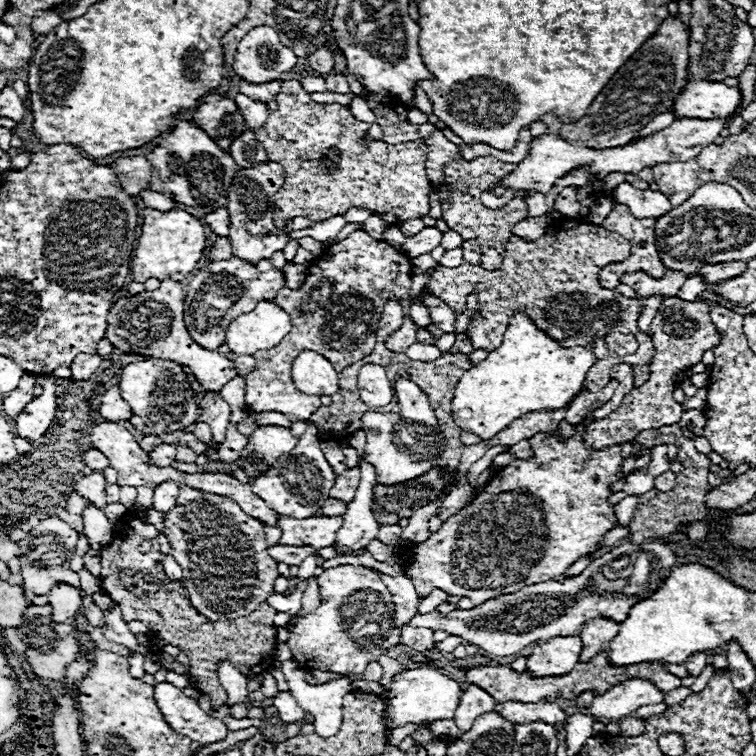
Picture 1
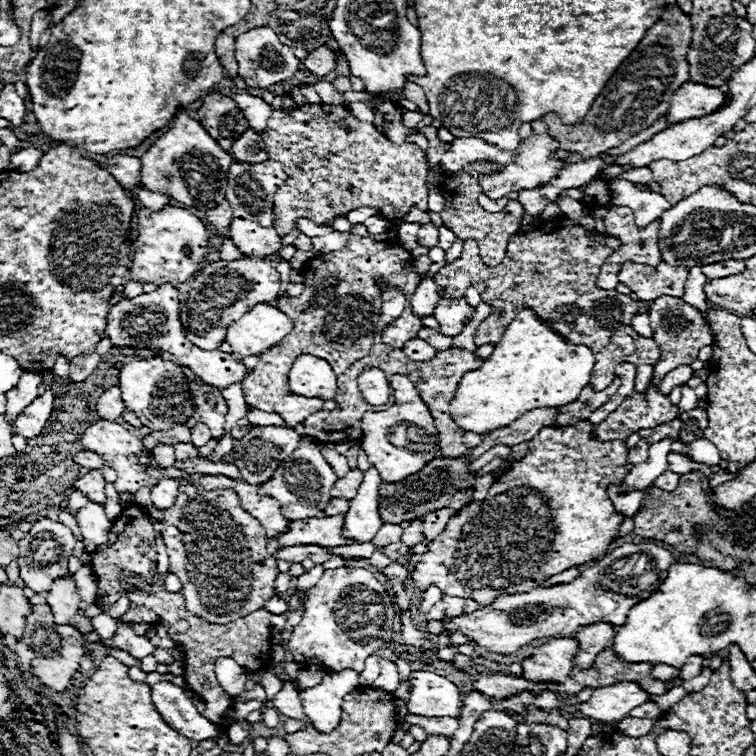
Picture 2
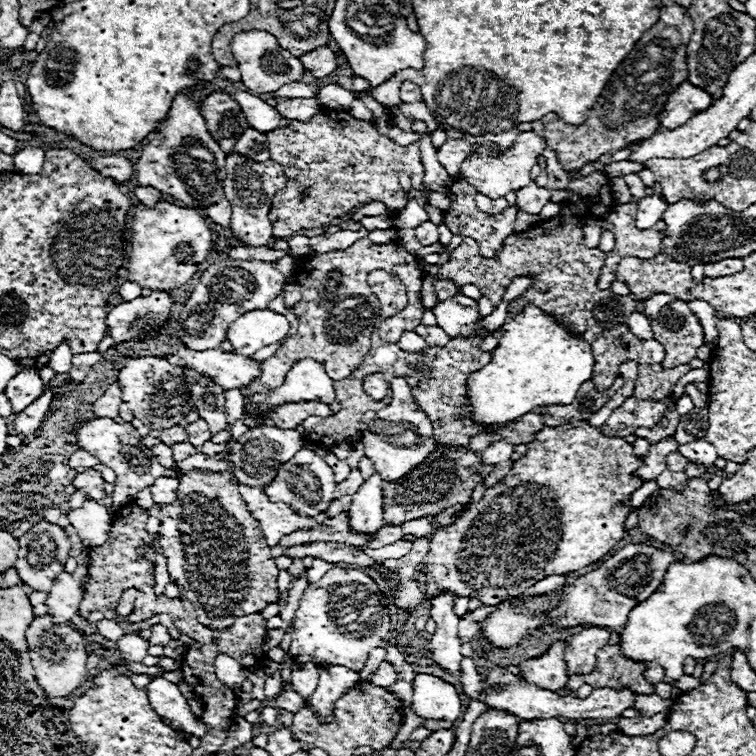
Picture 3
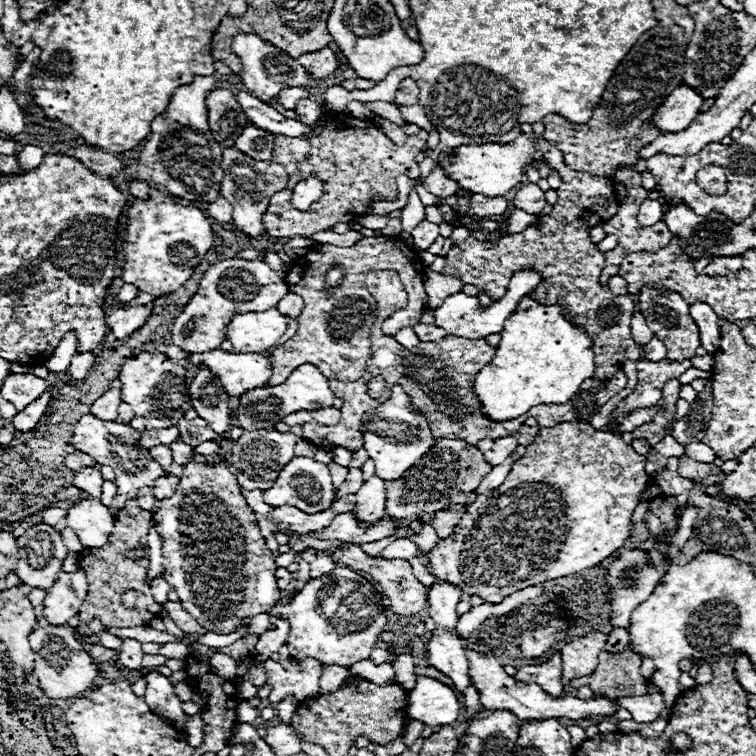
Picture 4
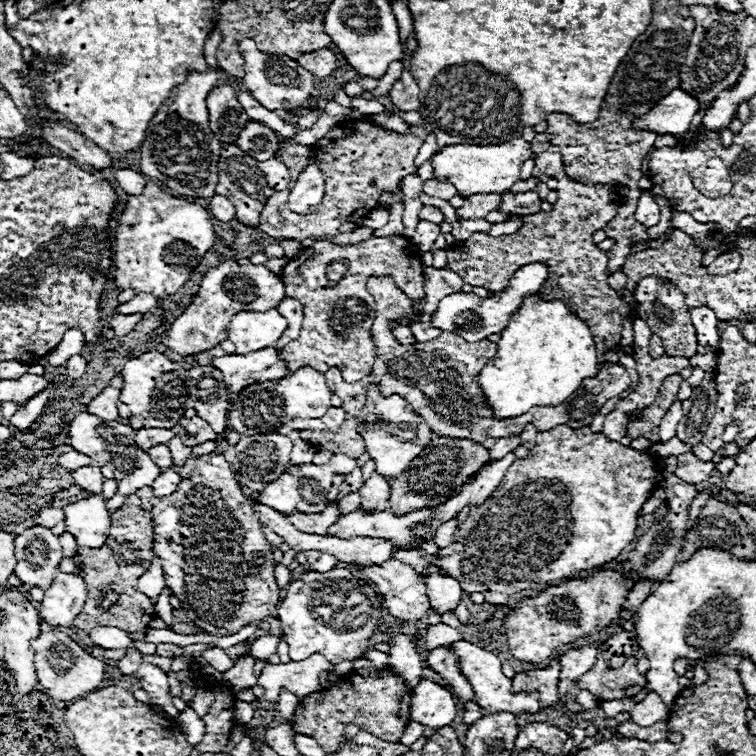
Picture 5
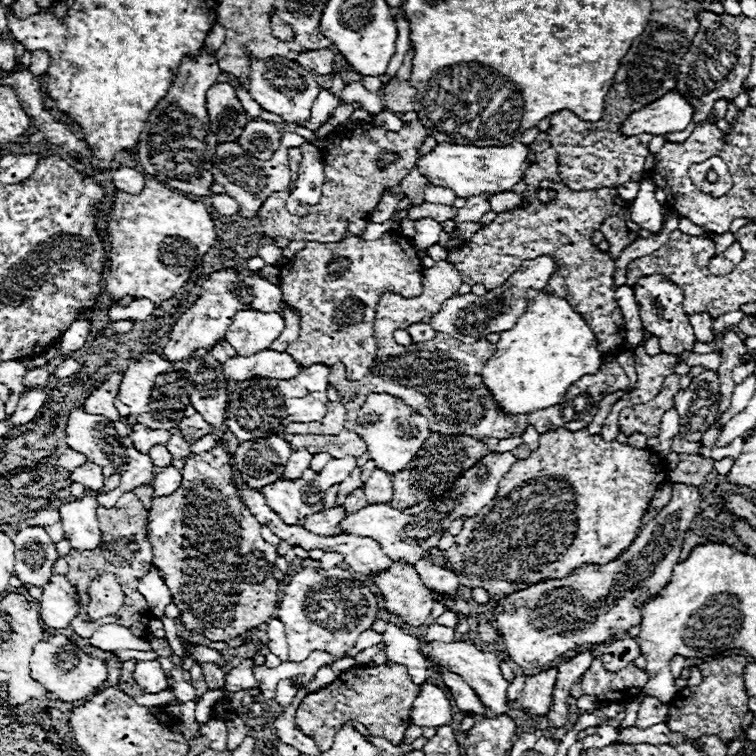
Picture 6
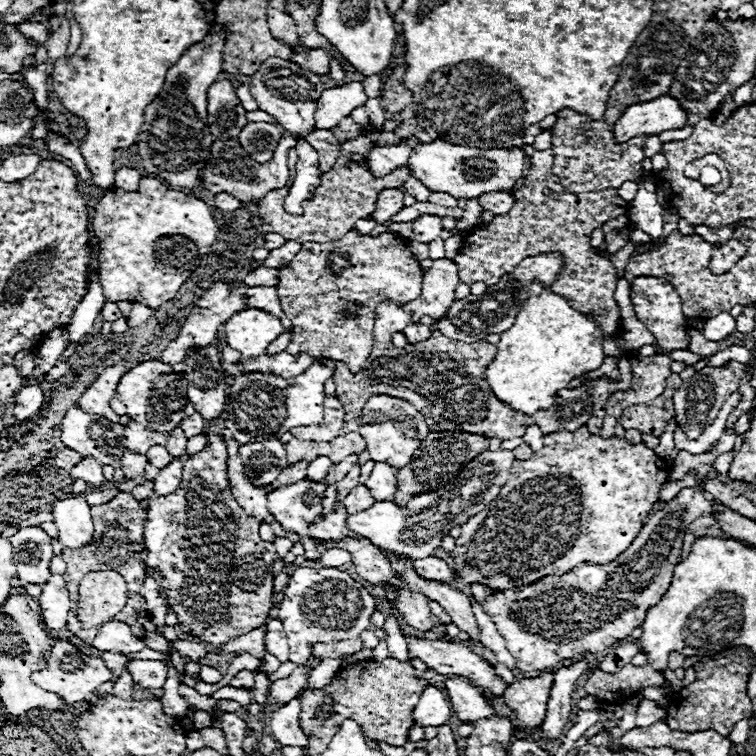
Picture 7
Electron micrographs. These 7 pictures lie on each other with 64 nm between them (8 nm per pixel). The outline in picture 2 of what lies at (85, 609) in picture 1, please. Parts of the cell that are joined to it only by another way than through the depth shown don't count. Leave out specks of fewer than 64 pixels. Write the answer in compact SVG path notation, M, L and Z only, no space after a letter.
M100 614L92 618L92 626L94 626L94 632L100 634L102 638L114 638L116 634L116 622L108 614Z

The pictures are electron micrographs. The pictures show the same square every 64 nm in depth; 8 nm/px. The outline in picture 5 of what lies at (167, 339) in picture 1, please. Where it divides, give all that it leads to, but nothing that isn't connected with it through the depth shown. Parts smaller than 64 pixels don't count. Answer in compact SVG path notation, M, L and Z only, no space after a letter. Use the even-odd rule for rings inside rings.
M130 314L130 316L114 316L108 320L108 326L114 330L116 336L126 336L128 332L134 330L134 326L142 320L140 314ZM274 348L258 350L256 354L228 354L222 358L214 358L212 362L222 374L226 386L232 392L242 390L252 382L266 382L266 380L280 380L288 378L292 372L288 364L278 356Z

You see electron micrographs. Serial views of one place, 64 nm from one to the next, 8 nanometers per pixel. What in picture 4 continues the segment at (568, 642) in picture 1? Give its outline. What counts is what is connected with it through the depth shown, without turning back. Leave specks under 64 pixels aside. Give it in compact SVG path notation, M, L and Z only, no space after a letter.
M556 652L550 660L540 666L522 666L514 678L516 682L524 684L538 684L542 690L548 690L548 696L560 698L564 692L560 652Z

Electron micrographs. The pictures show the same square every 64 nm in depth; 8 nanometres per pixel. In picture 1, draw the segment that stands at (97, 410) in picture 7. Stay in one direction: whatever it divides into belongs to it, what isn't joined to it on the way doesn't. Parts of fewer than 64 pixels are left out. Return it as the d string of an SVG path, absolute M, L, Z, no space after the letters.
M112 386L104 392L102 400L100 400L100 414L108 420L108 422L118 422L118 420L128 420L132 416L130 406L122 400L120 396L120 388Z

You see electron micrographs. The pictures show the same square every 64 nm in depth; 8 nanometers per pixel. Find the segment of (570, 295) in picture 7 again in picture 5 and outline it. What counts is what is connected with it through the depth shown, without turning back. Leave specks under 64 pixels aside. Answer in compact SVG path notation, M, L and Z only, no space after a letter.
M550 146L546 152L534 158L536 166L532 170L534 178L548 174L560 180L557 185L558 199L550 212L536 212L524 216L524 224L514 234L490 236L486 232L476 232L468 240L456 244L448 250L448 268L456 270L460 278L470 286L482 286L490 292L500 292L508 286L512 274L528 262L548 262L550 274L546 284L540 288L542 298L560 298L568 302L568 308L584 318L592 336L596 338L596 350L600 362L618 362L620 356L632 354L632 324L630 308L620 300L608 286L608 258L594 242L592 234L608 223L617 214L622 196L616 186L586 186L572 182L564 176L564 164L558 146Z

